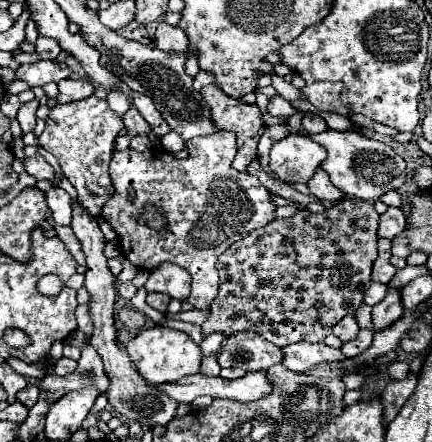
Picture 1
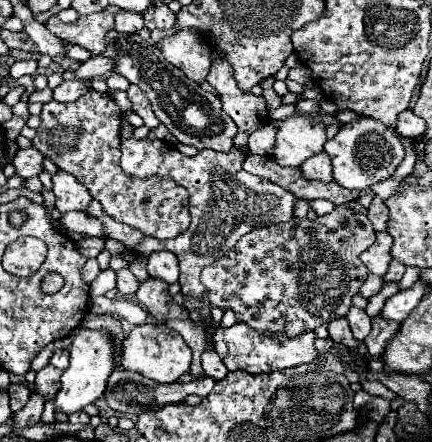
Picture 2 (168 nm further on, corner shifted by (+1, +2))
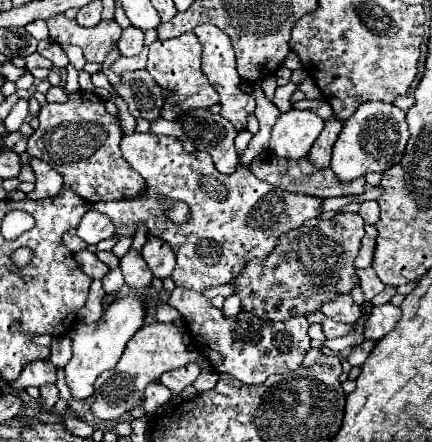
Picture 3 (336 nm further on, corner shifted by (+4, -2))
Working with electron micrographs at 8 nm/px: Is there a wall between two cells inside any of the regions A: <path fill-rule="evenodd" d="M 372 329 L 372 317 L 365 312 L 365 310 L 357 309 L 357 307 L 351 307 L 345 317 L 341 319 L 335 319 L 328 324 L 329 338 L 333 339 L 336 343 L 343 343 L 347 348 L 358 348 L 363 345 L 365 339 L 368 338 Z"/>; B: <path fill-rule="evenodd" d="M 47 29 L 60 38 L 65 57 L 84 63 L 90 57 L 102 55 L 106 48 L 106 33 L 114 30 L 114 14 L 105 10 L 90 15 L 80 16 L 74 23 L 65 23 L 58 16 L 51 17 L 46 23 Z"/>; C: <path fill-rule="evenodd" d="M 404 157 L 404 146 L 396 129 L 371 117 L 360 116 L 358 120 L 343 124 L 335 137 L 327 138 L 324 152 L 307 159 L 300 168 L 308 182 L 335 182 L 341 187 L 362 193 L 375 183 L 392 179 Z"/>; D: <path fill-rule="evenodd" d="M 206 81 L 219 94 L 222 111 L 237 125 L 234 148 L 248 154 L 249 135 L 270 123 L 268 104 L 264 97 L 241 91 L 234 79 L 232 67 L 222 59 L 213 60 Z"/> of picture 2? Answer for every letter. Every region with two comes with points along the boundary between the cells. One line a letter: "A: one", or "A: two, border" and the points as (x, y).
A: two, border (345, 317), (352, 336), (360, 344)
B: two, border (61, 40), (68, 39), (79, 44), (92, 55)
C: two, border (324, 152), (330, 159), (334, 181)
D: one

